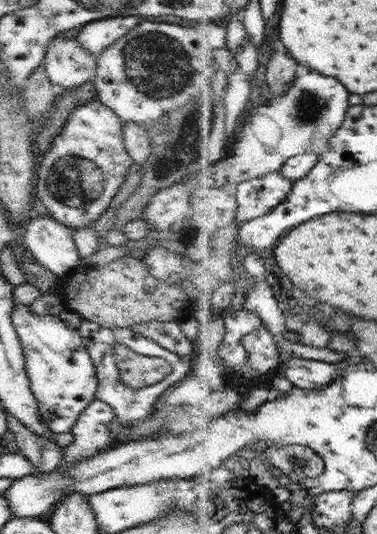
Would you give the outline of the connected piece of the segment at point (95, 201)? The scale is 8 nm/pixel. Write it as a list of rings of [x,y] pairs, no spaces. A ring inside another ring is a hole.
[[[98,97],[72,111],[51,148],[38,159],[35,195],[58,222],[74,230],[88,228],[108,209],[134,161],[124,147],[124,125]]]

